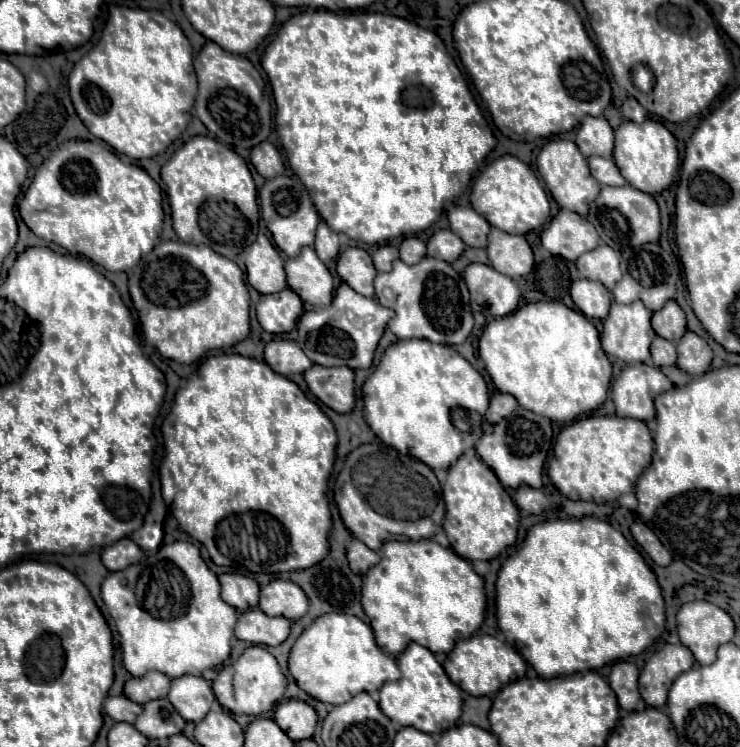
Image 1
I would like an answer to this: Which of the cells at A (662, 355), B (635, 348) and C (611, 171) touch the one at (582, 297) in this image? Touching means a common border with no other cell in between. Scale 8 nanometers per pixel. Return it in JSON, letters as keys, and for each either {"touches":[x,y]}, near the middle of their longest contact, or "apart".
{"A":"apart","B":{"touches":[608,310]},"C":"apart"}

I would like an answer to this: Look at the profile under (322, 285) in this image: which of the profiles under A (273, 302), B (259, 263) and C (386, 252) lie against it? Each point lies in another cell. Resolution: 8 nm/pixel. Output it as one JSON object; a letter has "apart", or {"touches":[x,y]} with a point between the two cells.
{"A":{"touches":[297,295]},"B":{"touches":[285,273]},"C":"apart"}

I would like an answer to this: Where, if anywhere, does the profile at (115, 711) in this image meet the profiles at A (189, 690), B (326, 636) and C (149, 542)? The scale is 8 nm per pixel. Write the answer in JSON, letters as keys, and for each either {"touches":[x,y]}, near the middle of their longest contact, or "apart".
{"A":"apart","B":"apart","C":"apart"}

